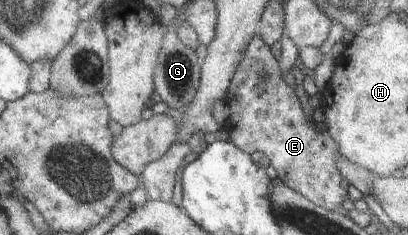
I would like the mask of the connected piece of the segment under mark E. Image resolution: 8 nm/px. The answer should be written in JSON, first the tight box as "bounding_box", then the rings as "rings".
{"bounding_box":[224,34,349,212],"rings":[[[255,34],[247,43],[236,71],[230,78],[224,101],[230,110],[224,129],[229,135],[231,144],[248,155],[252,152],[261,152],[267,156],[269,164],[275,169],[276,178],[285,186],[298,192],[311,204],[337,212],[335,208],[341,205],[343,198],[347,197],[346,187],[349,185],[337,172],[335,164],[336,158],[339,156],[337,145],[328,134],[323,135],[321,132],[315,131],[313,122],[307,123],[305,121],[294,89],[284,83],[284,77],[280,76],[277,60],[271,55],[269,47],[259,35]]]}

